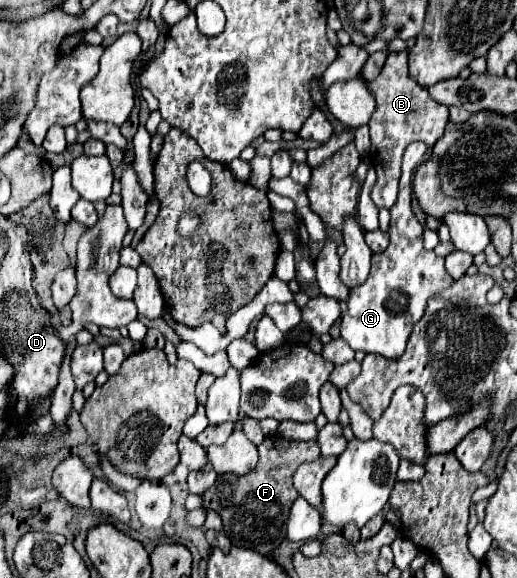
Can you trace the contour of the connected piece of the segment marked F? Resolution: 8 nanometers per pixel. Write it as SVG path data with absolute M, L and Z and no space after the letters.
M265 437L259 445L259 463L251 475L219 475L215 487L203 495L203 509L215 511L221 521L221 533L231 539L233 547L251 549L261 555L271 555L285 541L285 523L291 503L299 497L293 489L293 473L299 465L319 457L315 441L283 441L281 437Z

